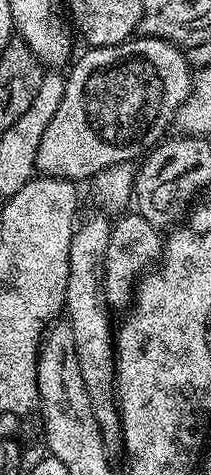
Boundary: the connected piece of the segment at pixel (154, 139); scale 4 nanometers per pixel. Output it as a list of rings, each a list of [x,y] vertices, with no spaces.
[[[136,36],[130,41],[122,41],[120,45],[110,45],[109,47],[87,47],[84,53],[74,58],[70,66],[71,74],[68,72],[65,77],[65,88],[61,104],[57,106],[57,111],[53,115],[49,127],[45,127],[45,135],[41,135],[41,147],[37,147],[37,159],[35,160],[36,170],[44,177],[64,177],[67,181],[82,183],[83,180],[93,179],[101,171],[105,171],[114,165],[125,165],[135,163],[140,160],[148,151],[155,148],[164,140],[166,131],[179,116],[179,109],[185,103],[185,99],[191,95],[193,84],[193,69],[189,64],[184,50],[172,43],[163,41],[159,37]]]

